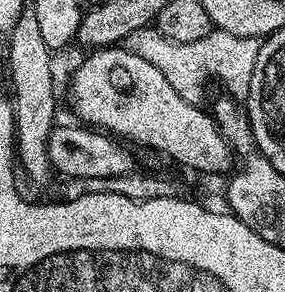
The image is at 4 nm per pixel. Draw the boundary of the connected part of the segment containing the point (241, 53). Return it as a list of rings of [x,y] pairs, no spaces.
[[[149,25],[132,32],[128,38],[128,46],[132,53],[144,57],[144,61],[152,61],[152,65],[156,65],[156,69],[160,69],[160,73],[168,77],[168,85],[172,85],[172,89],[176,89],[176,93],[180,93],[184,101],[193,103],[201,100],[202,86],[209,79],[223,83],[227,96],[238,101],[245,100],[252,81],[252,69],[256,69],[260,43],[257,38],[236,37],[217,29],[211,30],[210,35],[200,41],[174,43]]]

